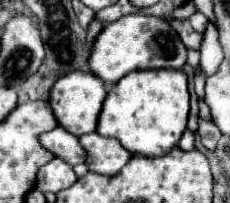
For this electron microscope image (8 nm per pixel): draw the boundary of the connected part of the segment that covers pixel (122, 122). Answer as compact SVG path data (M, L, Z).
M144 70L128 74L128 78L116 82L108 92L98 116L96 132L106 138L116 138L130 154L156 158L168 154L168 150L178 144L186 130L189 110L190 93L182 70Z

